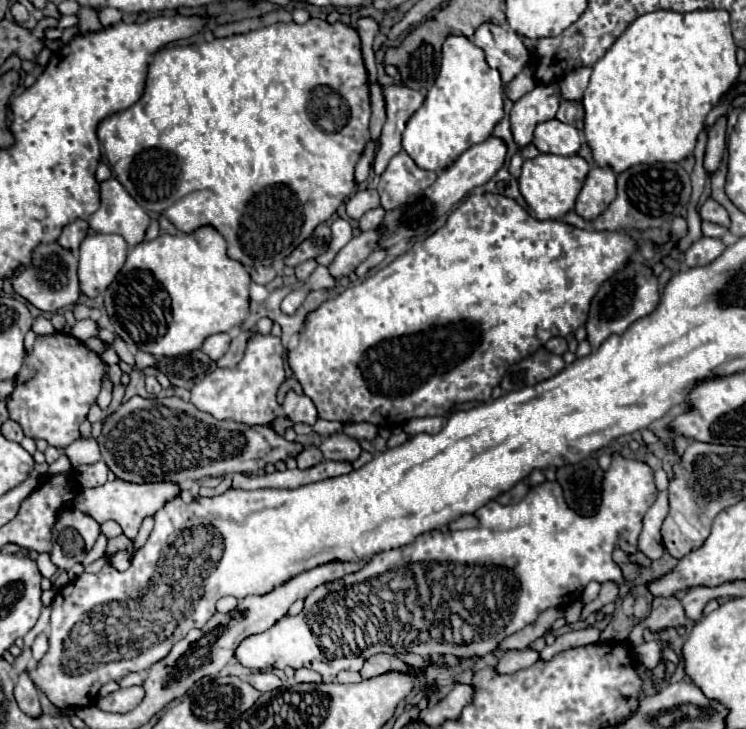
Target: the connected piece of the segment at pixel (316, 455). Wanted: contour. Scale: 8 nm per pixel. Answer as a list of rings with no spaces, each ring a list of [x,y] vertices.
[[[306,444],[304,448],[302,448],[302,452],[298,452],[298,456],[296,456],[296,462],[298,462],[298,468],[310,468],[310,466],[316,466],[318,462],[322,462],[324,458],[322,458],[322,452],[320,452],[320,448],[318,446],[314,446],[314,444]]]

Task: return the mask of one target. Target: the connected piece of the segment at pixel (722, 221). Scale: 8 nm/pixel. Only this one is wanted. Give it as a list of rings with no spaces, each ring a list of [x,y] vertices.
[[[708,198],[702,208],[700,208],[700,218],[702,220],[708,220],[708,222],[714,222],[714,224],[720,224],[720,226],[730,226],[730,218],[728,218],[728,212],[724,210],[724,206],[720,206],[714,198]]]

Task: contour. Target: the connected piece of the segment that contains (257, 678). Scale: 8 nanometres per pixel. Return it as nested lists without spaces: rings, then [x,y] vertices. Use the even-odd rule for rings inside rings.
[[[252,672],[248,676],[248,682],[260,692],[270,692],[270,690],[282,686],[280,678],[276,674],[270,674],[270,672]]]

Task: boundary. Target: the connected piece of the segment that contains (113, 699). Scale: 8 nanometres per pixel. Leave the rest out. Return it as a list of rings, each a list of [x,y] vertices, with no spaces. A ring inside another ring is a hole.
[[[130,686],[130,688],[118,688],[116,692],[98,698],[96,706],[104,712],[130,712],[134,710],[144,698],[142,686]]]

